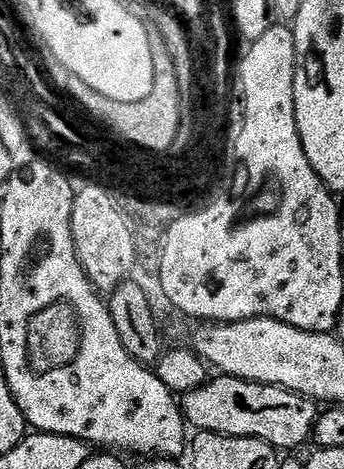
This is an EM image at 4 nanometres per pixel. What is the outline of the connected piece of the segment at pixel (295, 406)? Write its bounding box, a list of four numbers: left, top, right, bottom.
[180,376,320,452]

